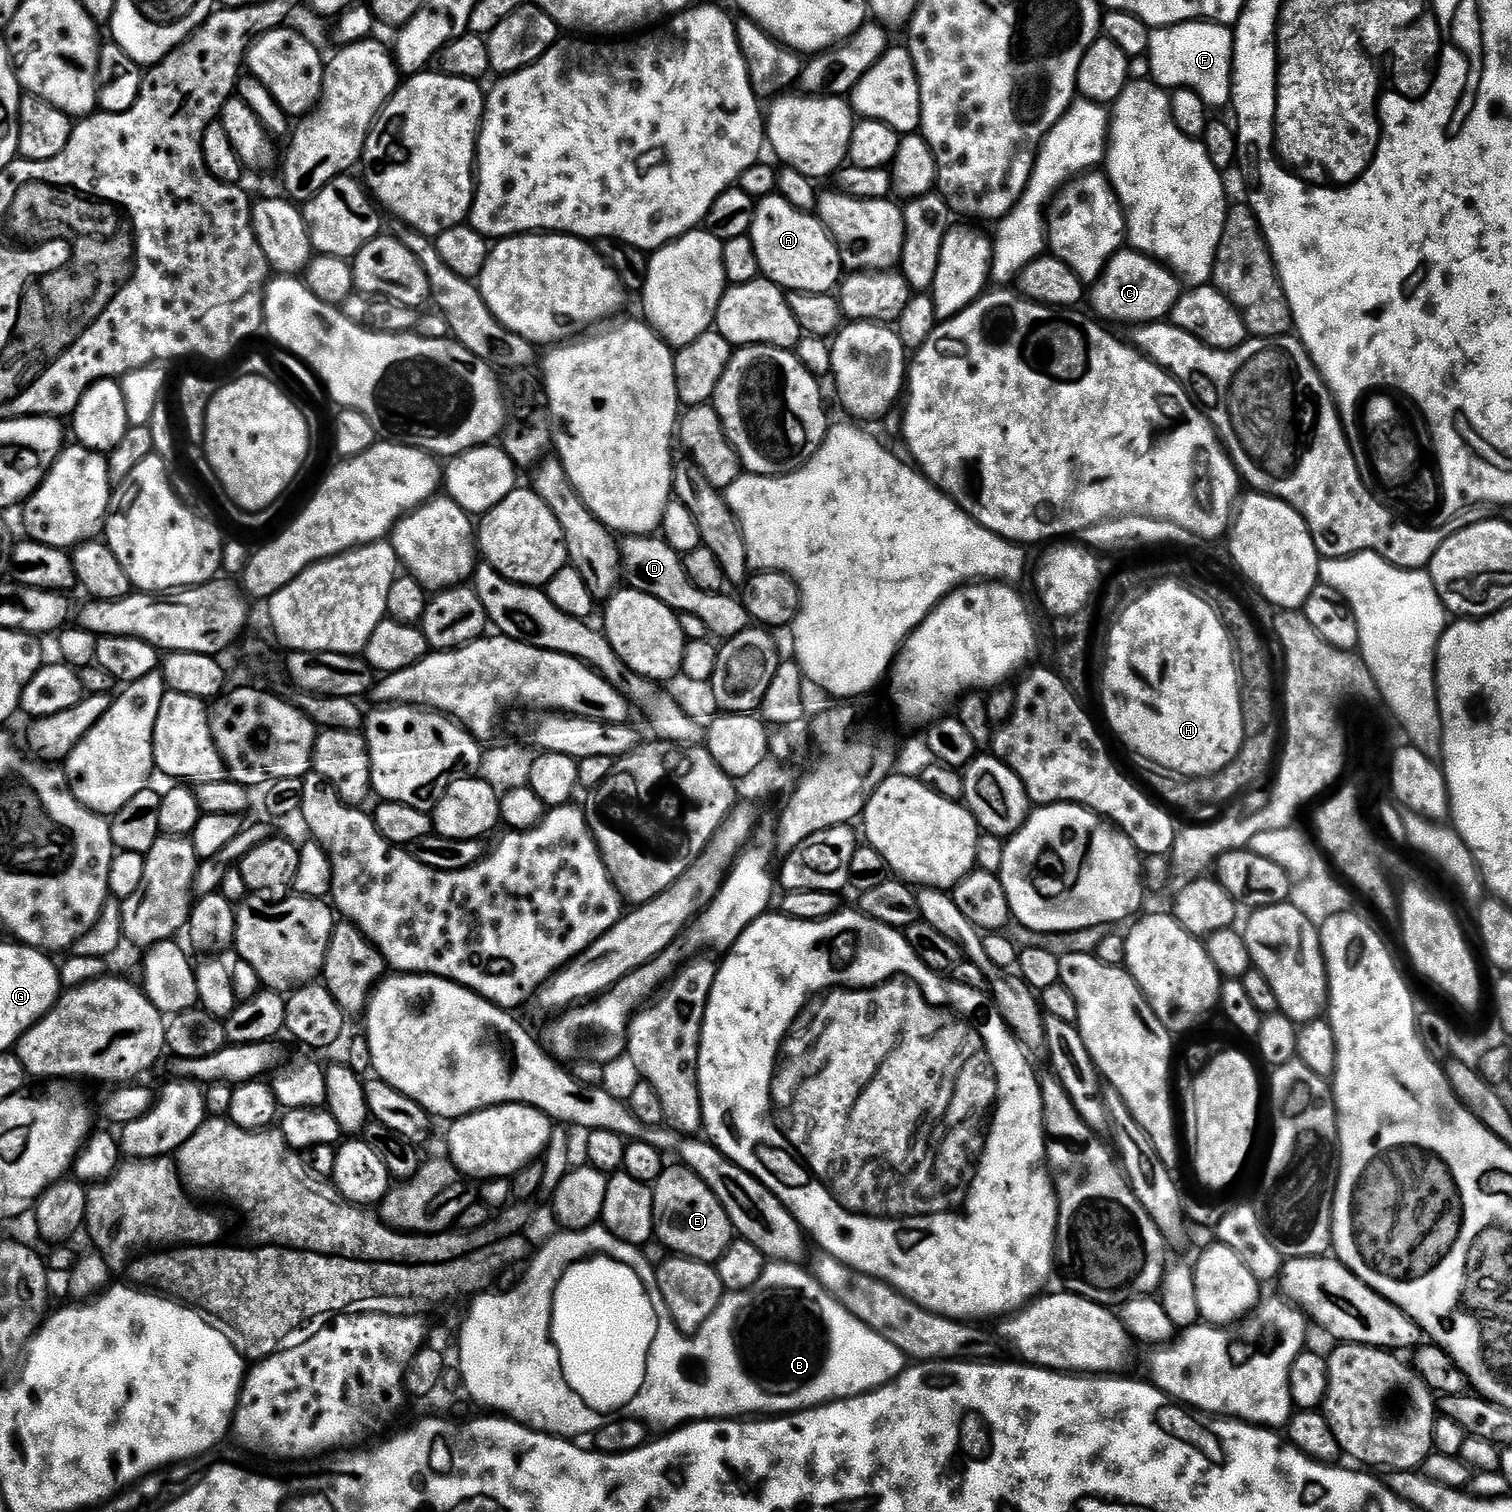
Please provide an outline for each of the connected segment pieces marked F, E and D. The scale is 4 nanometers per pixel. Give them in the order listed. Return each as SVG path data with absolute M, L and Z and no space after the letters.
M1191 20L1169 28L1151 29L1146 53L1151 79L1165 90L1194 90L1209 109L1227 109L1232 103L1232 33L1229 25L1211 20Z
M683 1164L670 1165L652 1186L655 1239L674 1254L715 1264L735 1239L736 1231L713 1191Z
M659 535L627 537L620 544L620 570L627 587L658 598L658 602L670 606L677 614L693 616L714 635L720 636L721 641L742 634L742 630L750 627L750 617L744 608L743 599L724 596L723 591L703 592L701 588L696 588L684 573L681 553L675 552Z

